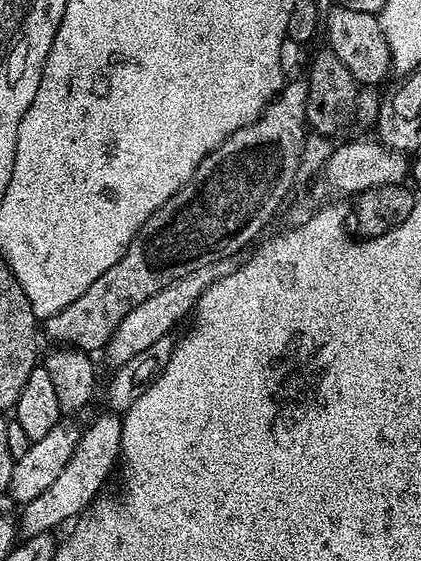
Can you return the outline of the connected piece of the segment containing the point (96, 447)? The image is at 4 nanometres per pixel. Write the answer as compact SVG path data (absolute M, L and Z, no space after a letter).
M107 414L100 416L89 428L85 427L80 434L80 441L70 454L70 462L54 478L51 486L46 486L42 494L38 494L36 500L31 500L24 507L28 509L28 532L34 532L37 536L51 533L52 528L59 524L75 521L81 515L80 512L89 507L101 495L104 483L108 480L108 475L112 472L112 467L117 467L120 460L120 439L122 438L122 420L119 415Z

